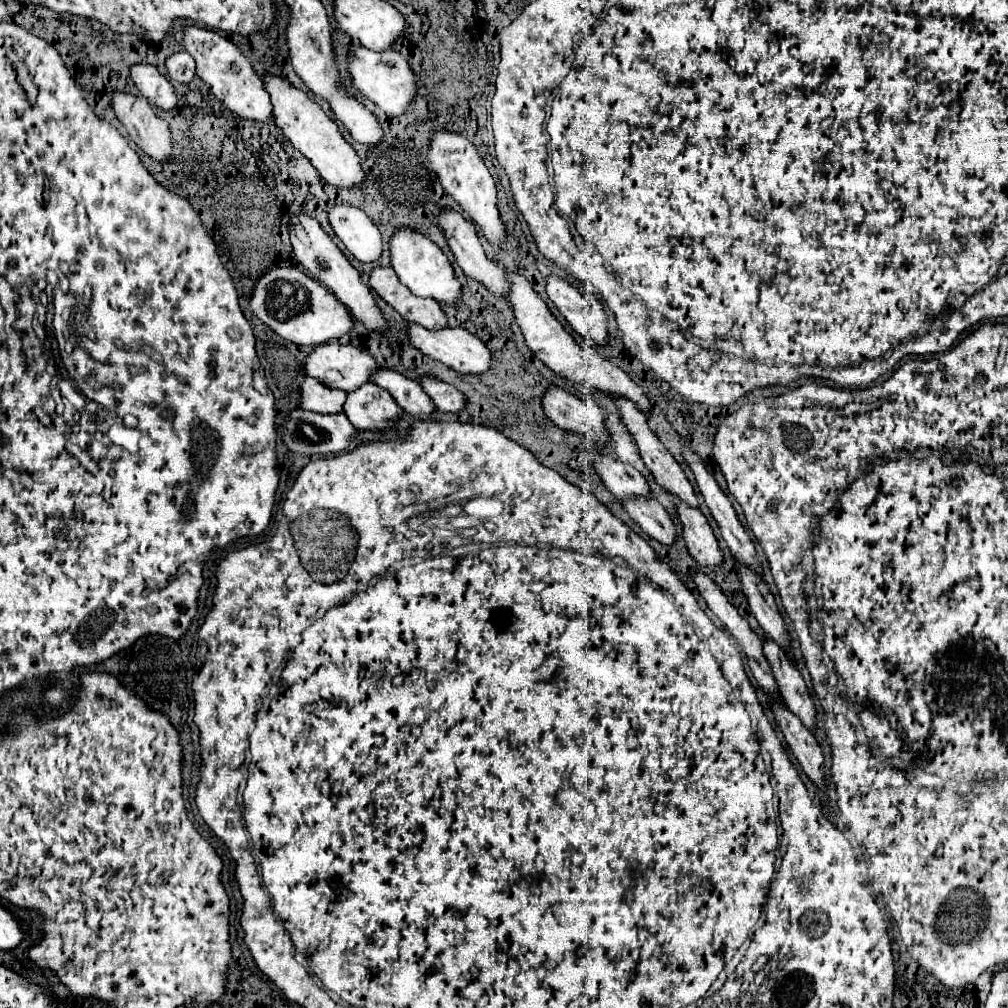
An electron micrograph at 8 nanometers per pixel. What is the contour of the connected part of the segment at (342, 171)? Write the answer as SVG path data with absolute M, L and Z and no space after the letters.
M265 73L263 83L265 83L265 91L269 93L271 103L273 103L275 125L285 133L285 137L293 143L293 147L299 149L313 163L313 167L321 173L321 177L335 187L361 185L365 181L365 173L359 165L359 155L343 139L337 123L325 115L321 105L315 103L305 91L293 87L285 77Z

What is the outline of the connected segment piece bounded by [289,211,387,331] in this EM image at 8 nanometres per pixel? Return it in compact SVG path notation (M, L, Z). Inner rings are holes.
M299 211L291 217L289 221L289 239L293 245L293 255L295 259L321 283L325 285L331 293L335 293L335 297L347 305L351 309L351 313L367 327L373 331L385 331L387 323L381 317L379 307L375 305L371 291L367 285L361 283L359 279L359 271L347 261L347 257L341 253L341 249L333 243L333 239L323 231L323 227L319 225L317 219L313 219L311 215Z

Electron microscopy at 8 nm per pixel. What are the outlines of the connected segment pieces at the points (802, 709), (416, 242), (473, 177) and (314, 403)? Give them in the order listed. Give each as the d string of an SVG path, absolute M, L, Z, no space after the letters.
M767 637L763 639L763 651L765 651L765 657L769 659L769 665L773 667L779 695L785 699L787 707L803 721L803 725L807 729L813 729L815 707L813 707L813 701L809 697L809 691L801 673L797 671L789 655L781 651L781 647L777 647L777 643L773 643Z
M397 227L389 241L391 267L395 269L399 281L407 285L415 295L433 297L439 303L457 303L461 297L461 285L453 275L453 267L445 253L423 233L411 227Z
M441 129L431 135L427 161L429 161L429 167L433 167L433 171L441 179L443 189L461 205L461 209L471 217L471 221L475 225L481 225L485 237L493 245L501 245L501 241L505 237L505 225L501 223L499 211L497 211L495 181L493 181L489 169L485 167L483 159L479 157L475 145L469 139L465 139L461 133Z
M305 377L301 383L299 407L315 413L339 413L345 403L347 393L341 389L331 389L313 377Z

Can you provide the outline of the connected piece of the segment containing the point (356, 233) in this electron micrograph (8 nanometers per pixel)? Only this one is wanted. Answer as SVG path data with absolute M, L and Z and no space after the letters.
M333 205L329 209L329 223L355 259L371 263L381 257L381 233L359 207Z

